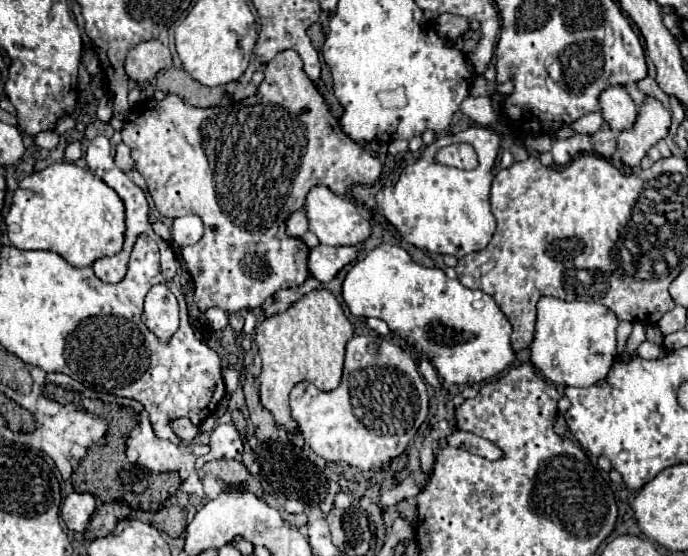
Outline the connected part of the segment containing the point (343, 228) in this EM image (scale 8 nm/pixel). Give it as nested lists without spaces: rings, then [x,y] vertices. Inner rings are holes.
[[[317,186],[317,188],[313,188],[313,192],[309,192],[305,210],[307,210],[307,218],[309,218],[309,230],[319,238],[321,244],[327,244],[327,246],[357,246],[371,236],[371,224],[369,224],[369,220],[365,220],[359,214],[357,206],[353,202],[345,200],[345,198],[335,196],[325,186]]]

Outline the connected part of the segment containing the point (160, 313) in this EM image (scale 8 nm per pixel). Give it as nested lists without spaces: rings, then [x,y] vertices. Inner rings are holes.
[[[164,284],[153,285],[144,299],[143,323],[159,340],[169,340],[179,330],[179,306]]]

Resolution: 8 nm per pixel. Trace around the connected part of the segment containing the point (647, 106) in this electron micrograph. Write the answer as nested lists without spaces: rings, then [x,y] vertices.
[[[647,96],[639,106],[639,114],[633,128],[623,130],[617,136],[617,152],[621,160],[627,166],[637,166],[647,154],[647,150],[669,134],[669,126],[671,114],[657,98]]]

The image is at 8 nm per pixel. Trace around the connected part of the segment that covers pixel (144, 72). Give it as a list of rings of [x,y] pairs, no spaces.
[[[149,40],[137,44],[129,54],[125,62],[125,72],[133,82],[147,82],[157,76],[159,70],[171,66],[171,52],[165,44],[159,40]]]

